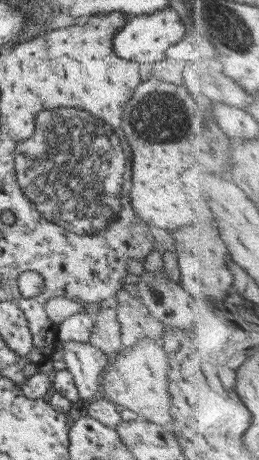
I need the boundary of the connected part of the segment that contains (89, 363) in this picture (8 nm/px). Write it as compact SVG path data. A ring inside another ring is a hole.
M90 342L62 343L64 359L61 366L66 368L74 377L79 392L80 401L87 404L101 396L102 372L107 370L110 358Z

